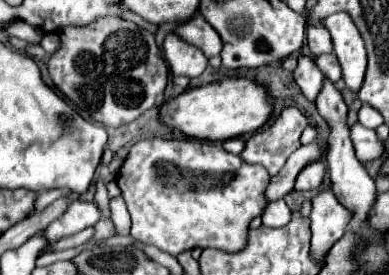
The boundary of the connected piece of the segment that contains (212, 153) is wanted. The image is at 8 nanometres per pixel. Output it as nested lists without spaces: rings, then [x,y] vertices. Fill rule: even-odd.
[[[143,139],[137,141],[127,159],[121,163],[117,187],[131,213],[131,237],[145,245],[159,247],[171,255],[179,255],[191,249],[219,249],[225,253],[239,253],[247,247],[249,221],[263,213],[263,191],[269,183],[269,173],[259,165],[243,163],[239,155],[227,153],[221,145],[197,139]],[[183,171],[193,175],[217,175],[221,183],[185,183]]]

